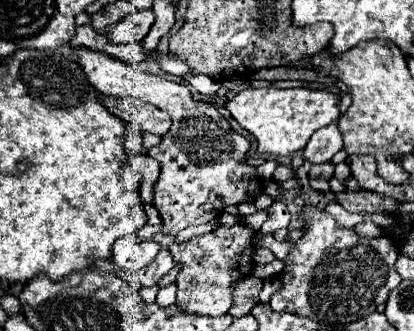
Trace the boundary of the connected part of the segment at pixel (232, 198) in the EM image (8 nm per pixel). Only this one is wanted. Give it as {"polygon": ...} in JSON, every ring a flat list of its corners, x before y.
{"polygon":[[70,47,70,51,98,93,114,97,136,97,144,103,152,103,172,117,170,131,162,137,160,145,148,151,148,155,162,165,162,173,154,185,152,203,160,211,164,233,176,235,190,225,208,223,216,219,224,207,252,201,258,195,262,181,256,175,256,169,244,163,244,155,250,149,250,143,246,137,232,131,228,121,214,105,194,101,186,85,158,75,148,75,136,65,108,57,102,51,76,47]]}

